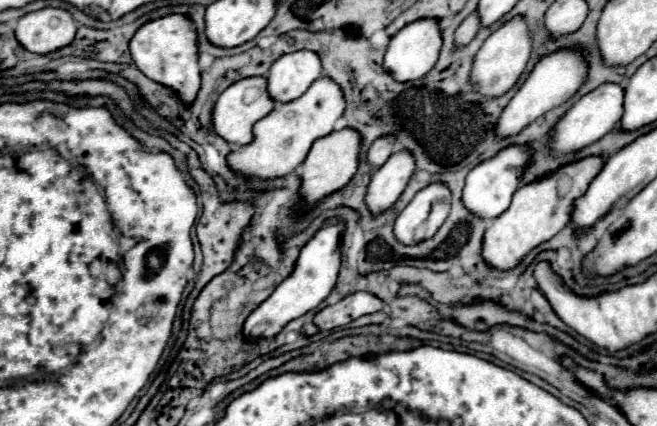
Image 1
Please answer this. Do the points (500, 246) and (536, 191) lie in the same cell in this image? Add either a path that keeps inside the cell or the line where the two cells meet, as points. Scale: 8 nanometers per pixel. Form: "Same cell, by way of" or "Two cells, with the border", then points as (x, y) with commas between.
Same cell, by way of (516, 221)

